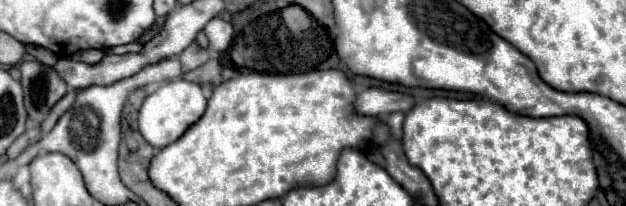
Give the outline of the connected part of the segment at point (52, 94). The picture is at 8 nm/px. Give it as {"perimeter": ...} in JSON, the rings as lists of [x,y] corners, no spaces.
{"perimeter":[[[24,61],[20,65],[20,71],[28,117],[34,123],[42,123],[48,117],[50,109],[66,95],[68,87],[56,75],[56,71],[52,71],[52,67],[38,61]]]}

